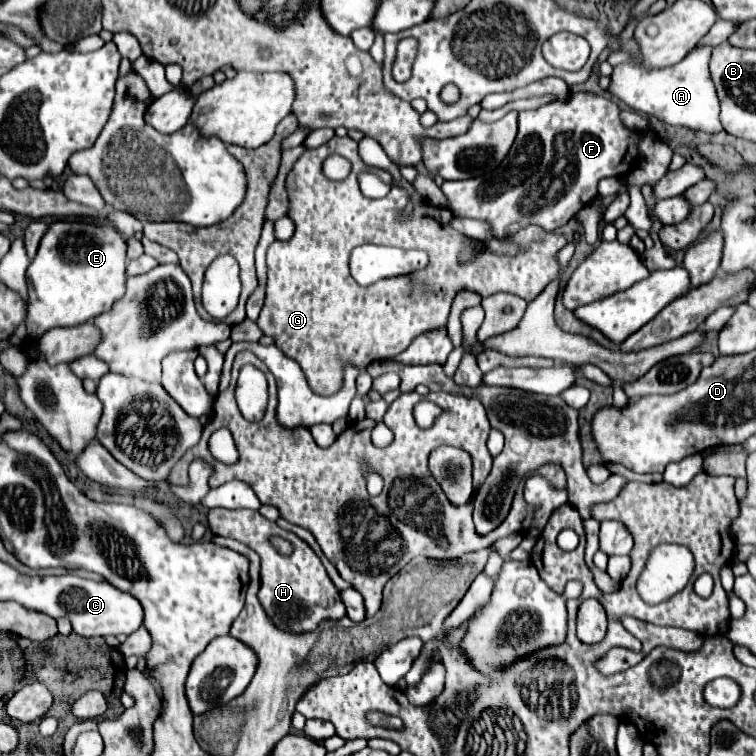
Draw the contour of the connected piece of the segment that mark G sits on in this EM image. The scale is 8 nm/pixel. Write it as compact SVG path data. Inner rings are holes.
M332 138L326 146L306 150L288 174L290 206L286 216L294 220L296 232L290 240L272 242L268 248L268 290L258 326L274 338L278 348L300 364L310 388L322 396L340 390L343 366L347 362L366 370L372 362L404 352L418 334L446 326L454 296L462 288L474 290L482 298L508 292L524 300L534 300L560 274L556 252L566 246L564 236L528 226L514 236L516 242L526 244L520 256L496 256L478 244L472 260L460 264L458 252L464 248L464 236L450 228L448 220L452 214L446 208L422 202L402 220L408 204L406 190L392 186L380 200L366 198L358 186L358 174L362 170L366 166L352 138ZM332 152L352 162L348 180L332 182L322 174L322 162ZM438 216L442 224L436 220ZM362 244L420 248L430 254L430 264L414 276L382 279L364 288L348 272L348 254Z

